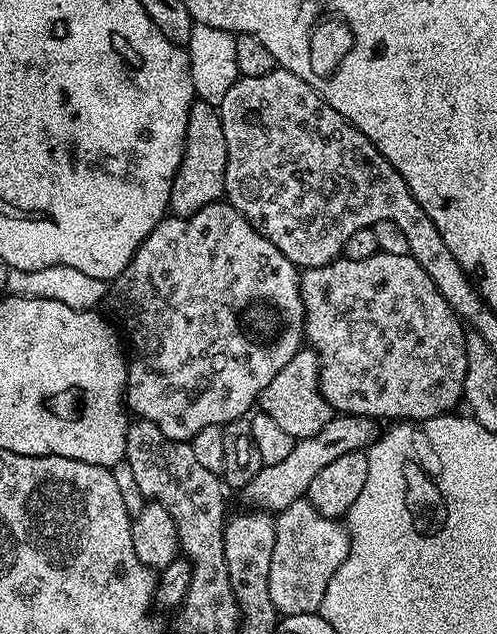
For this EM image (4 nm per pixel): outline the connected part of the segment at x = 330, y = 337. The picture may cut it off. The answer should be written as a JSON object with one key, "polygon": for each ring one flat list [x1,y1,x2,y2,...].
{"polygon":[[378,251,378,252,377,252,377,253,376,253,376,254,375,254,375,255,371,255,371,259,347,259,347,258,346,258,346,257,344,257,344,256,342,256,342,257,341,257,341,258,340,258,340,259,338,259,338,260,336,260,336,261,332,261,332,262,331,262,331,263,327,263,327,264,326,264,326,265,324,265,324,266,323,266,323,267,315,267,315,268,314,268,314,269,307,269,307,270,304,270,304,272,302,272,302,273,301,273,301,294,302,294,302,295,303,295,303,307,304,307,304,308,305,308,305,341,306,341,306,342,307,342,307,345,308,345,308,348,310,348,310,349,313,349,313,350,315,350,315,351,316,351,316,352,317,352,317,357,318,357,318,358,319,358,319,359,320,359,320,361,321,361,321,393,322,393,322,395,324,395,324,397,325,397,325,398,326,398,326,399,327,399,327,403,328,403,328,404,329,404,329,405,330,405,330,406,331,406,331,407,332,407,332,409,334,409,334,411,336,411,336,412,337,412,337,413,338,413,338,414,341,414,341,415,348,415,348,416,351,416,351,417,371,417,371,418,374,418,374,419,382,419,382,418,381,418,381,417,397,417,397,418,393,418,393,419,400,419,400,420,401,420,401,421,402,421,402,422,405,422,405,423,420,423,420,422,422,422,422,421,430,421,430,420,431,420,431,418,432,418,432,417,443,417,443,416,446,416,446,415,449,415,449,414,452,414,452,413,453,413,453,412,454,412,454,410,456,410,456,409,453,409,453,408,455,408,455,407,456,407,456,405,457,405,457,404,458,404,458,405,459,405,459,406,460,406,460,405,461,405,461,404,462,404,462,401,463,401,463,398,464,398,464,395,465,395,465,380,466,380,466,379,467,379,467,343,466,343,466,342,465,342,465,334,466,334,466,332,467,332,467,329,466,329,466,326,465,326,465,325,464,325,464,324,463,324,463,322,462,322,462,320,461,320,461,318,460,318,460,317,457,317,457,316,456,316,456,315,455,315,455,311,451,311,451,307,450,307,450,306,449,306,449,304,448,304,448,303,447,303,447,299,443,299,443,295,439,295,439,287,435,287,435,283,431,283,431,275,427,275,427,271,423,271,423,267,419,267,419,263,418,263,418,262,417,262,417,260,416,260,416,259,415,259,415,258,414,258,414,257,410,257,410,256,409,256,409,255,387,255,387,254,386,254,386,253,383,253,383,252,380,252,380,251]]}

